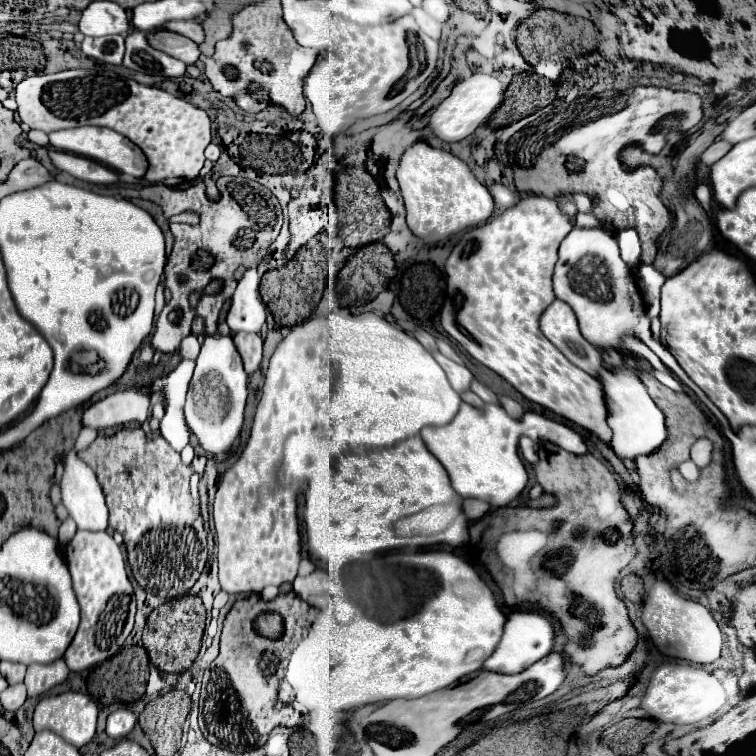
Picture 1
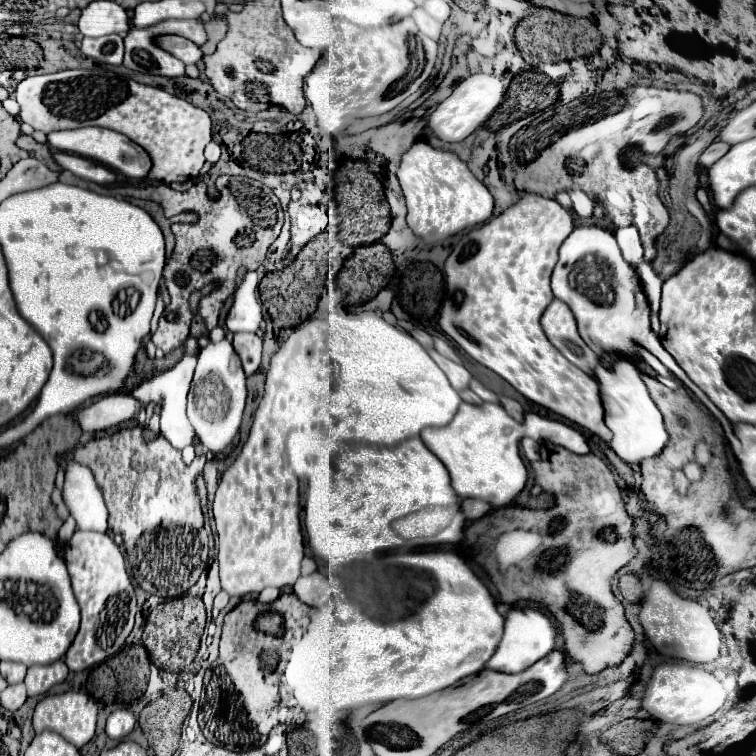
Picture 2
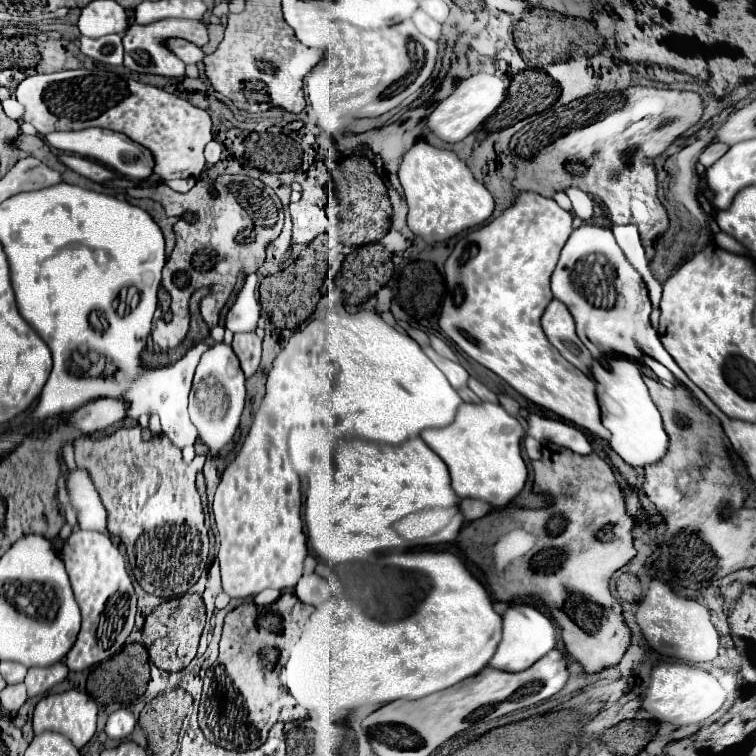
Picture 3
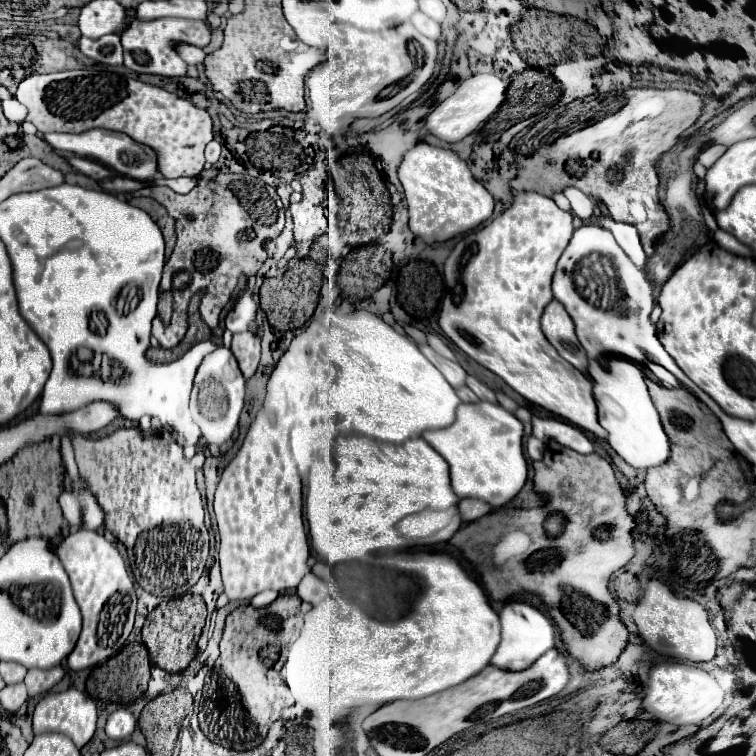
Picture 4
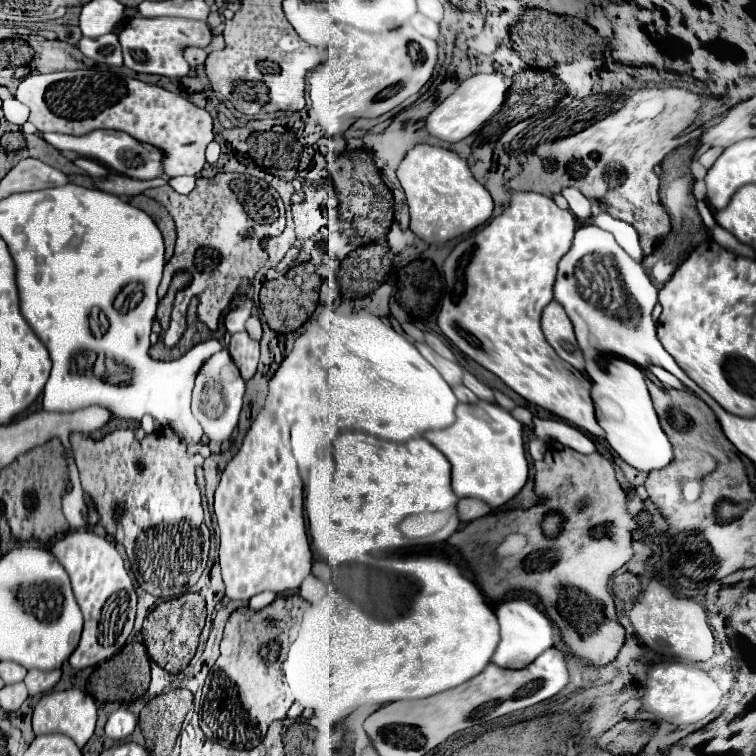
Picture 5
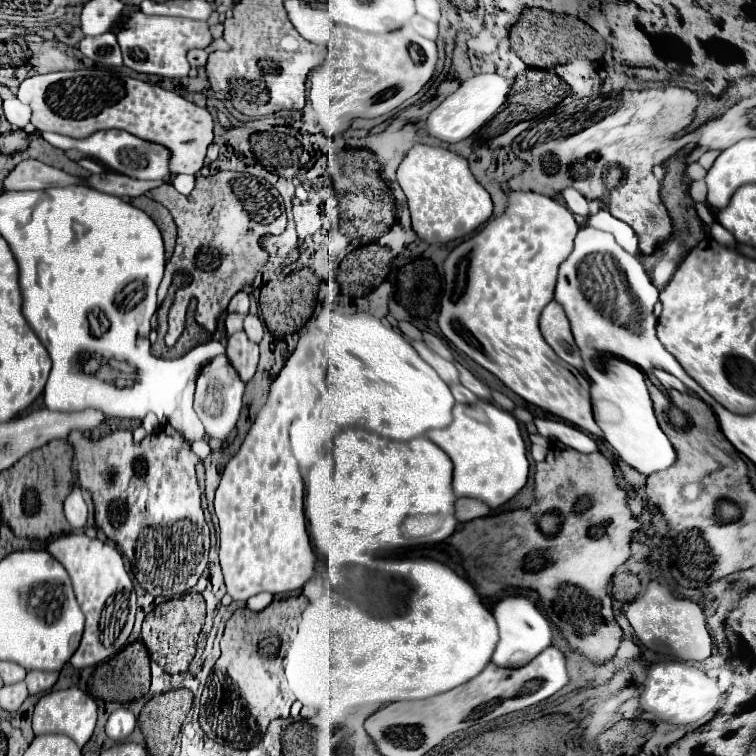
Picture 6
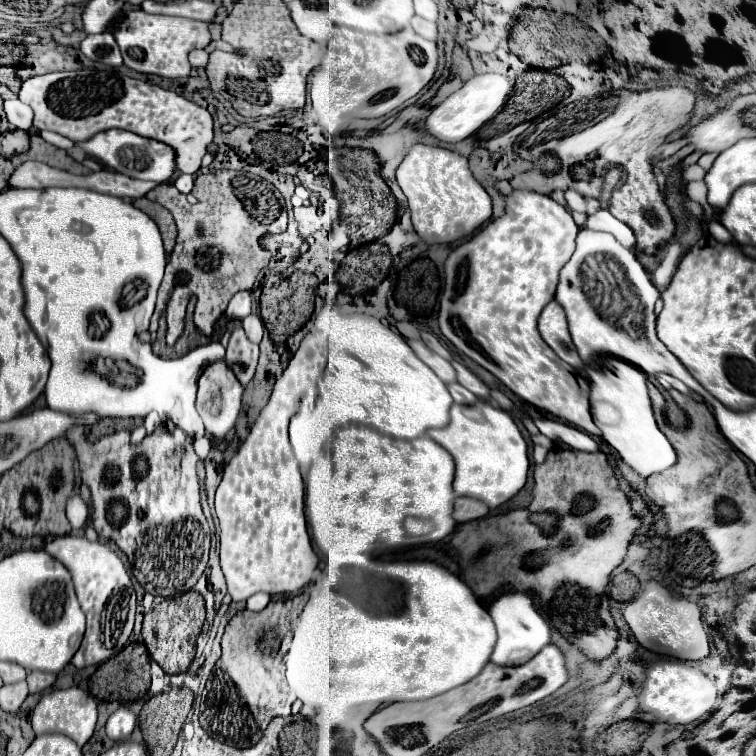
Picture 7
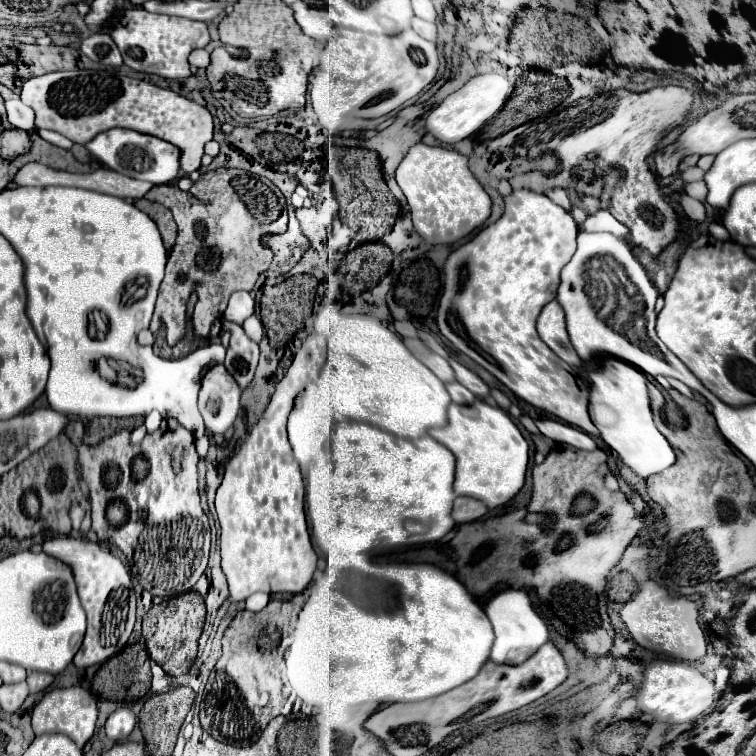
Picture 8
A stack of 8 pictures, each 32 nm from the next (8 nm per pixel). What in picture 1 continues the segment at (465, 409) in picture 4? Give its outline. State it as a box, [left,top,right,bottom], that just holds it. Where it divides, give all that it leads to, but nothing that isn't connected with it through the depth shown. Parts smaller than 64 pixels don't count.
[420,402,526,508]

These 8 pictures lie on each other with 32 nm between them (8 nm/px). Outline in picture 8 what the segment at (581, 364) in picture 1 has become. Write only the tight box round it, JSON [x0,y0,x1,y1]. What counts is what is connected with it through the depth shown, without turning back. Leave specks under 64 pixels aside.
[536,300,582,366]

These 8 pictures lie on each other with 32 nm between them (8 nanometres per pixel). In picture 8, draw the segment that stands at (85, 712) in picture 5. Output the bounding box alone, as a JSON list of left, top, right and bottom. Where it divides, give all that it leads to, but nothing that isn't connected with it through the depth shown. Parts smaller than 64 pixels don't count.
[32,686,96,746]

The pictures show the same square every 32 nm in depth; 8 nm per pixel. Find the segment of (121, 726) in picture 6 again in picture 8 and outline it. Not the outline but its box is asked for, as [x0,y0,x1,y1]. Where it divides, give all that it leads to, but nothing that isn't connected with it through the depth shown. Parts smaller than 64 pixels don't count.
[106,706,136,742]

